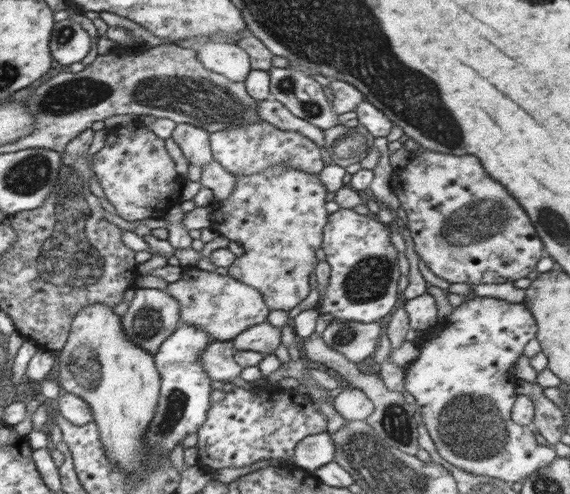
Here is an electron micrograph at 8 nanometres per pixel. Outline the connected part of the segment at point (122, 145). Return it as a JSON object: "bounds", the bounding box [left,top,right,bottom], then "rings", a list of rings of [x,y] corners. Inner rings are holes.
{"bounds":[91,115,183,222],"rings":[[[135,115],[132,124],[121,128],[106,128],[105,146],[91,157],[92,170],[105,197],[119,217],[131,222],[163,218],[173,206],[181,203],[183,185],[183,178],[175,170],[175,161],[165,148],[165,140],[145,127],[141,117],[143,115]]]}

